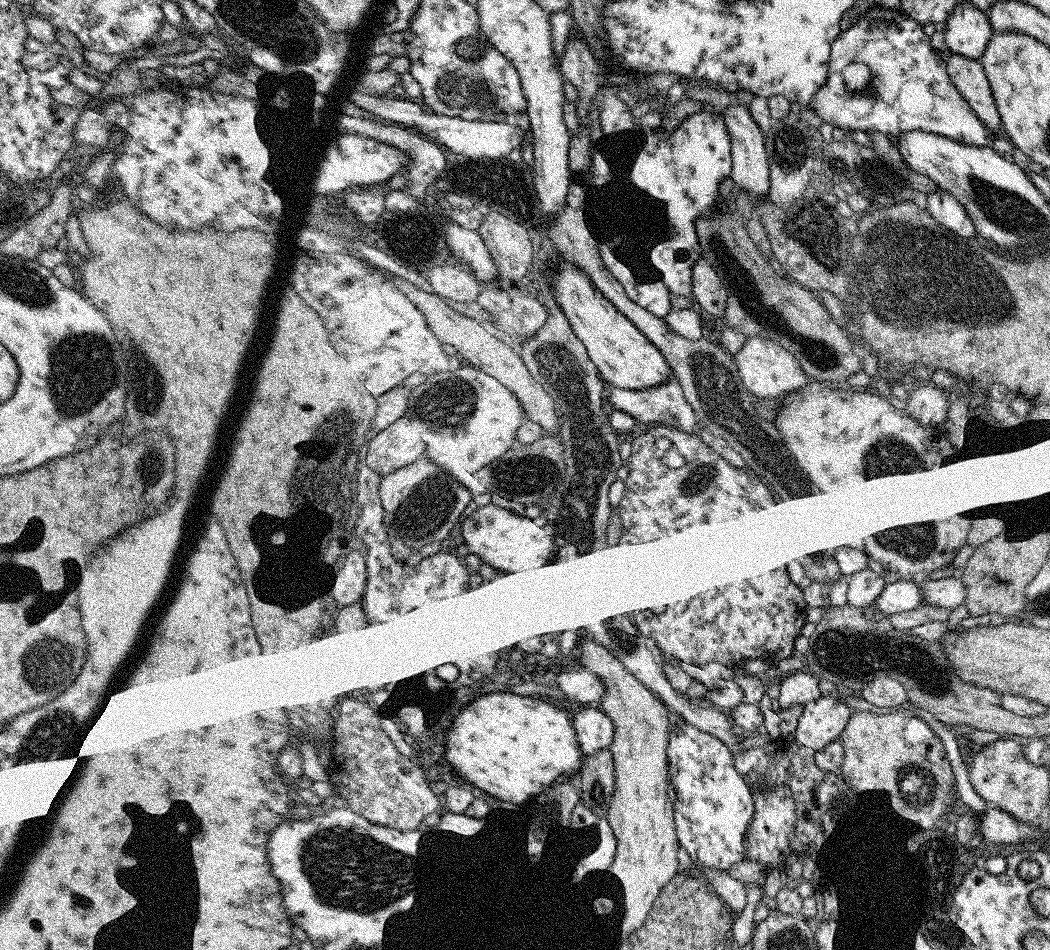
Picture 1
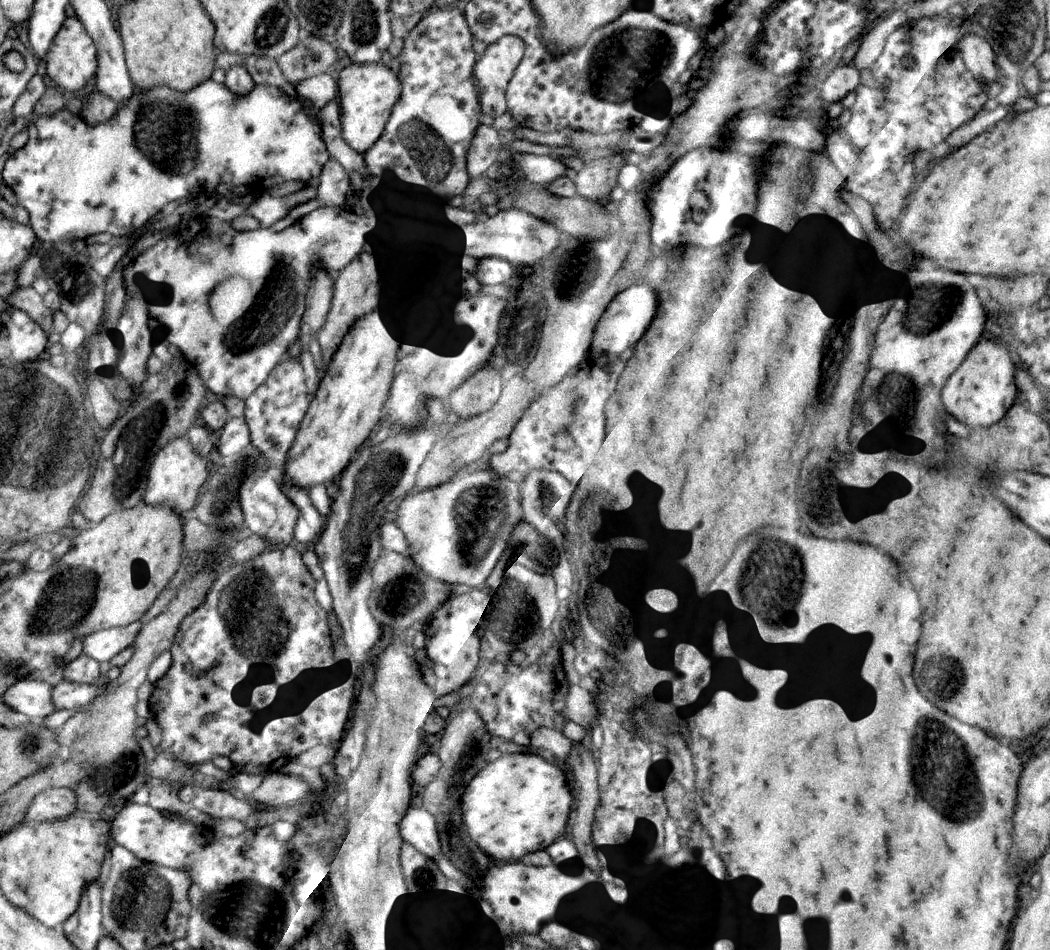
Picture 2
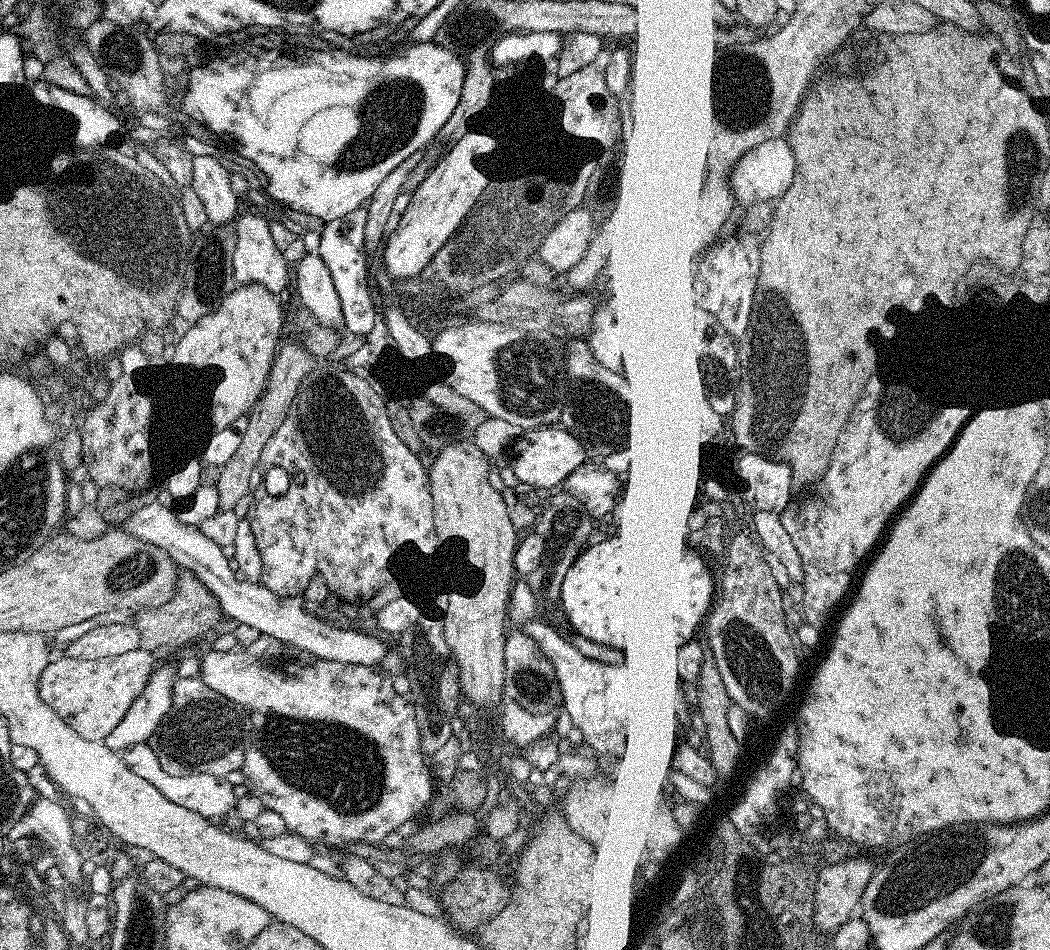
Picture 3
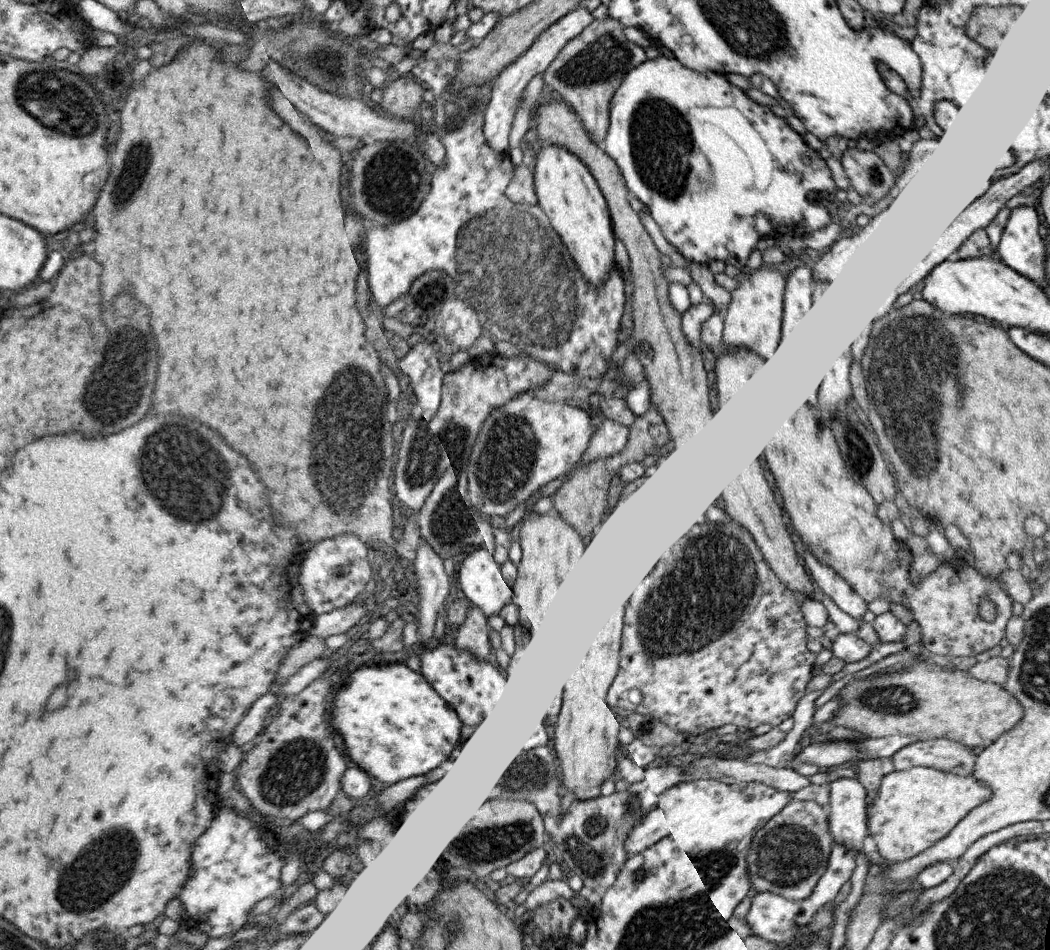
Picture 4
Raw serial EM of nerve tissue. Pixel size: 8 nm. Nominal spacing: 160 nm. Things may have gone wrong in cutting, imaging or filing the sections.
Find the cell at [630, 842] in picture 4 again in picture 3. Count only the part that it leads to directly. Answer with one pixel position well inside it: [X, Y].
[280, 618]

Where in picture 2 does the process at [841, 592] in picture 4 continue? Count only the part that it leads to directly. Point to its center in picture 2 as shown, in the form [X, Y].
[102, 645]

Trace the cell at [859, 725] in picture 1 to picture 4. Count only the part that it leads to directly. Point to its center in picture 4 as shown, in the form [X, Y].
[919, 806]

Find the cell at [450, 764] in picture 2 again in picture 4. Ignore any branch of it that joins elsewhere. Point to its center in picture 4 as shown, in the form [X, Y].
[473, 634]

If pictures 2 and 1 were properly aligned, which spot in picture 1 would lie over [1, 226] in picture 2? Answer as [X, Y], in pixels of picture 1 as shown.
[854, 57]

